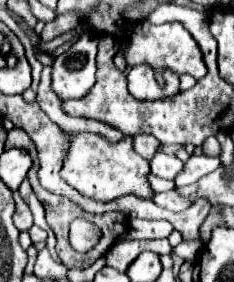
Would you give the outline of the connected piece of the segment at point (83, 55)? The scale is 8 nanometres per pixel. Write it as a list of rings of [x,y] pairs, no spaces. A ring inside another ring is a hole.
[[[83,34],[69,52],[59,54],[53,64],[53,90],[63,98],[81,98],[95,84],[97,34]]]

